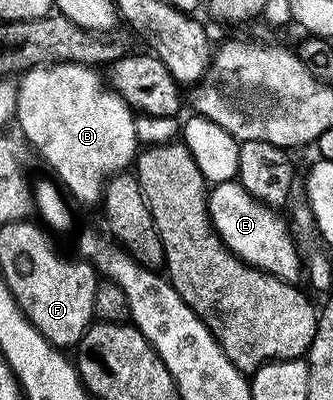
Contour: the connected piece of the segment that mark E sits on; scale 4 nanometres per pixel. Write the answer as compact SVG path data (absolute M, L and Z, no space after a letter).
M239 181L221 182L211 191L208 211L212 217L212 227L224 245L236 257L242 259L253 270L263 270L282 278L289 284L299 283L300 254L296 251L296 242L292 239L293 231L279 218L273 207L264 205Z

